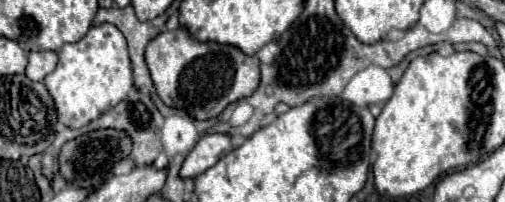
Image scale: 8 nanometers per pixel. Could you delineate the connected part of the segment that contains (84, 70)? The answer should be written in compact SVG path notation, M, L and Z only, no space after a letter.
M94 25L76 43L68 43L58 51L58 67L46 75L46 89L50 91L58 121L66 127L80 129L98 119L104 111L116 107L132 89L132 65L124 35L114 25Z

